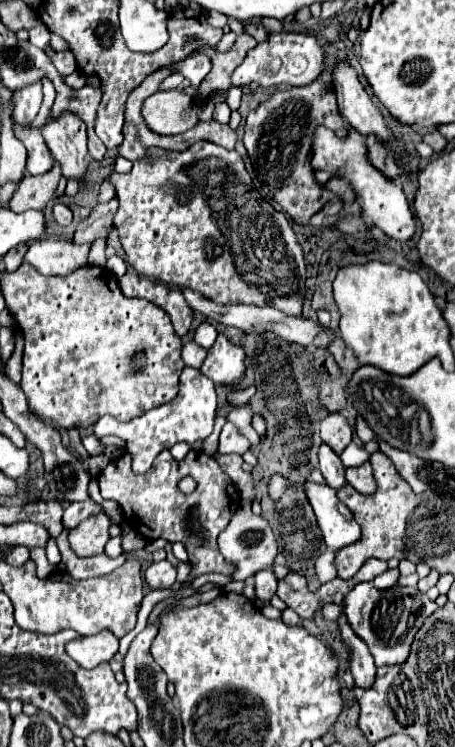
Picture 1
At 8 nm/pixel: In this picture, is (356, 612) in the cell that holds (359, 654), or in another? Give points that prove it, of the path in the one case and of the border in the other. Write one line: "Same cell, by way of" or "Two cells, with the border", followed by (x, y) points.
Two cells, with the border (343, 614), (348, 619), (349, 625), (356, 633), (356, 636), (361, 638), (365, 645), (368, 645), (377, 667)

